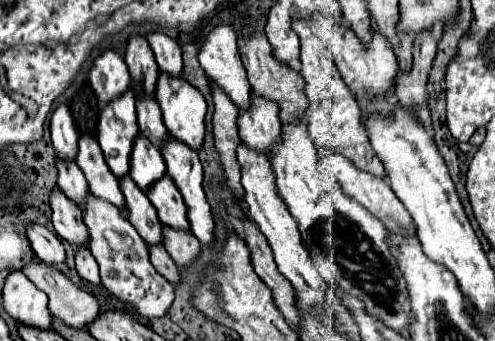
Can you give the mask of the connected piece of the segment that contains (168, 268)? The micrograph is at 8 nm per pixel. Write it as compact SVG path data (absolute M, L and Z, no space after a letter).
M148 246L148 254L150 254L150 262L154 264L154 268L172 284L178 282L178 266L174 264L174 260L170 258L170 254L160 246Z

